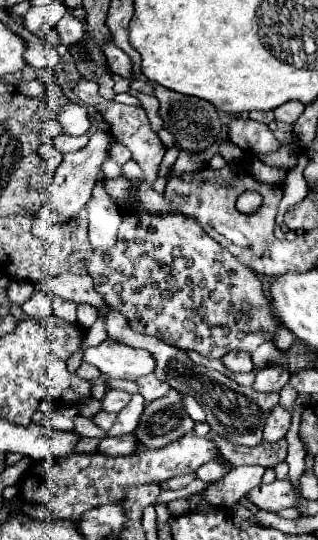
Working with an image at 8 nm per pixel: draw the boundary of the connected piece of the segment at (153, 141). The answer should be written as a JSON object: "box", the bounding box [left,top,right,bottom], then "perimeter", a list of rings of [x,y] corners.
{"box":[72,81,166,183],"perimeter":[[[78,81],[74,87],[72,87],[72,93],[82,101],[82,103],[88,103],[88,105],[94,105],[98,109],[98,113],[104,117],[104,121],[110,125],[110,131],[114,135],[114,139],[122,145],[126,145],[132,153],[132,159],[140,165],[140,169],[144,171],[146,179],[152,183],[156,181],[158,177],[158,169],[160,169],[160,163],[164,159],[164,153],[166,153],[166,147],[162,145],[162,141],[158,139],[158,135],[150,129],[150,121],[144,113],[142,107],[132,107],[132,105],[122,105],[122,103],[116,103],[114,99],[106,101],[98,95],[98,85],[94,81]]]}

